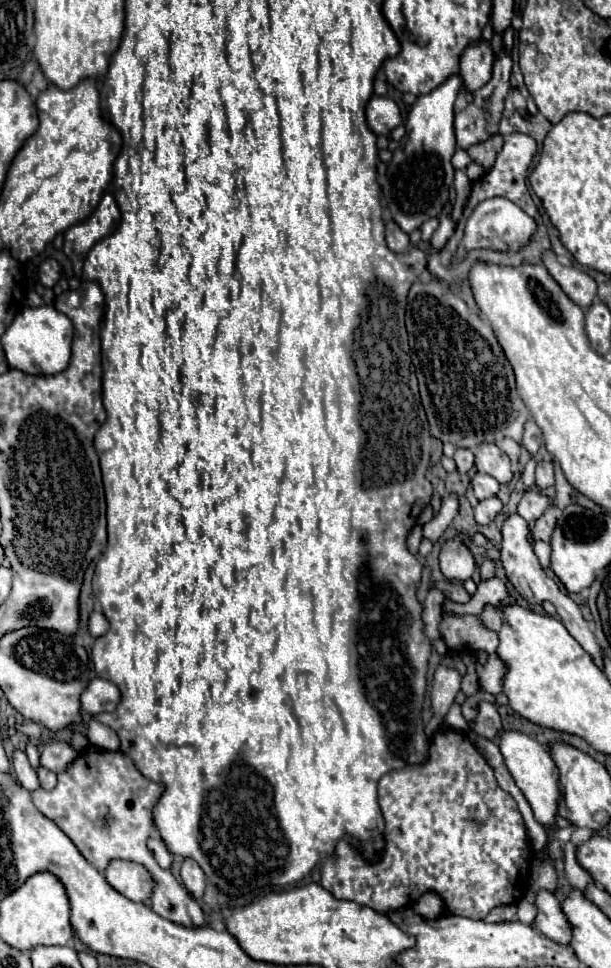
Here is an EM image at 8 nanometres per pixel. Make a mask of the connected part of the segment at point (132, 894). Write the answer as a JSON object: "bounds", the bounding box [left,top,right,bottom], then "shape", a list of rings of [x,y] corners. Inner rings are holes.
{"bounds":[103,860,155,902],"shape":[[[111,860],[103,876],[119,894],[123,894],[133,902],[143,902],[151,898],[151,892],[155,886],[147,868],[127,860]]]}

